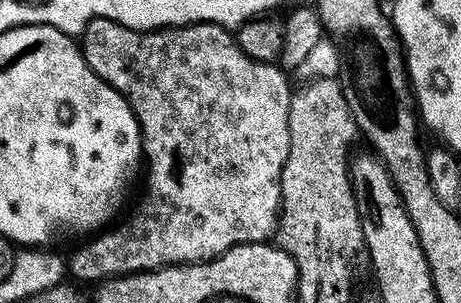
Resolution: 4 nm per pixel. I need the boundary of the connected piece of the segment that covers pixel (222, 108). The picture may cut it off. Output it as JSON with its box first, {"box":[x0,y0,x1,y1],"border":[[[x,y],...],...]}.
{"box":[66,18,294,284],"border":[[[95,18],[86,24],[82,37],[79,39],[78,45],[80,51],[84,53],[86,64],[90,64],[90,68],[94,71],[99,78],[106,84],[110,84],[110,88],[114,88],[125,100],[130,104],[130,108],[134,112],[134,116],[140,125],[140,140],[142,143],[142,158],[146,163],[146,170],[148,166],[148,195],[144,198],[144,207],[141,208],[137,214],[132,214],[124,223],[121,224],[117,230],[113,228],[105,229],[103,232],[97,233],[95,237],[88,242],[85,246],[80,246],[72,255],[67,255],[66,265],[67,273],[75,279],[77,283],[85,284],[84,282],[92,282],[91,284],[99,284],[109,278],[120,278],[123,274],[139,274],[142,270],[161,270],[164,266],[182,266],[189,262],[206,262],[209,258],[217,258],[220,254],[224,254],[230,248],[241,246],[247,242],[268,242],[273,237],[276,221],[280,218],[280,181],[282,180],[282,168],[286,164],[286,156],[290,152],[290,100],[292,99],[294,90],[293,87],[288,87],[289,75],[285,73],[279,65],[271,62],[259,62],[250,56],[246,56],[246,52],[242,52],[242,48],[238,48],[236,39],[231,29],[219,26],[213,22],[194,22],[190,26],[166,26],[154,30],[135,30],[129,26],[123,26],[121,22],[115,22],[109,18]]]}

